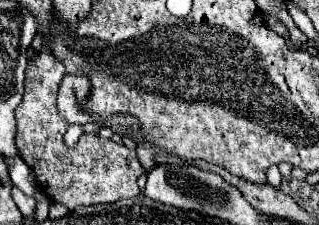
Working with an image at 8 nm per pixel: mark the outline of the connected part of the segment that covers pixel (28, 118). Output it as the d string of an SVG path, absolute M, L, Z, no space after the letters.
M48 43L32 59L32 63L28 63L24 99L16 109L16 143L22 159L34 171L44 195L54 203L66 205L68 209L74 209L78 205L114 203L118 199L138 195L136 181L138 175L144 175L146 171L142 165L138 165L138 157L132 149L110 139L102 139L98 133L82 133L74 147L68 147L64 143L68 123L56 109L58 85L64 73L64 65L52 55Z

